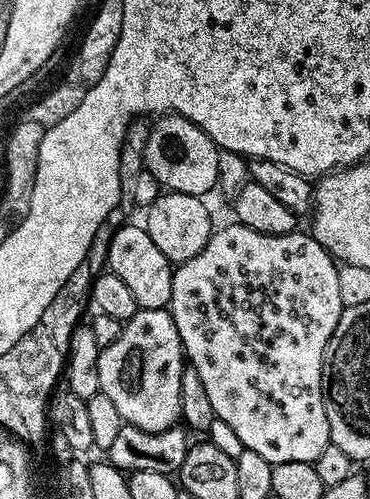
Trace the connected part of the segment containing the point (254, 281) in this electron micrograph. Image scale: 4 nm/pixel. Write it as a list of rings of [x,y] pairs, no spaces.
[[[231,224],[215,229],[210,235],[208,244],[192,260],[181,263],[172,276],[172,296],[170,297],[170,315],[176,320],[176,332],[180,332],[180,340],[184,351],[185,361],[200,376],[204,389],[208,392],[208,401],[212,403],[215,418],[224,420],[236,436],[240,436],[243,447],[268,460],[276,462],[314,462],[320,452],[328,450],[331,445],[328,416],[324,412],[322,399],[322,361],[328,340],[332,340],[332,332],[340,320],[344,309],[342,302],[342,282],[338,279],[339,267],[329,252],[319,244],[313,233],[295,232],[292,234],[265,234],[256,232],[247,226]]]

